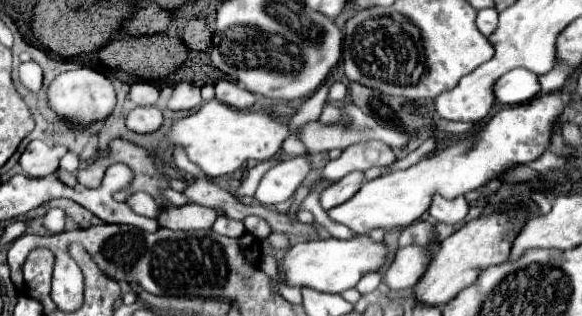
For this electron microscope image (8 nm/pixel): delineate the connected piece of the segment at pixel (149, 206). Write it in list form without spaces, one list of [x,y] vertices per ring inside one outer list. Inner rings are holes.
[[[135,192],[135,194],[127,200],[127,204],[129,204],[137,214],[143,214],[143,216],[147,216],[147,218],[157,218],[159,212],[161,212],[161,208],[157,206],[157,202],[155,202],[149,194],[145,194],[145,192]]]

